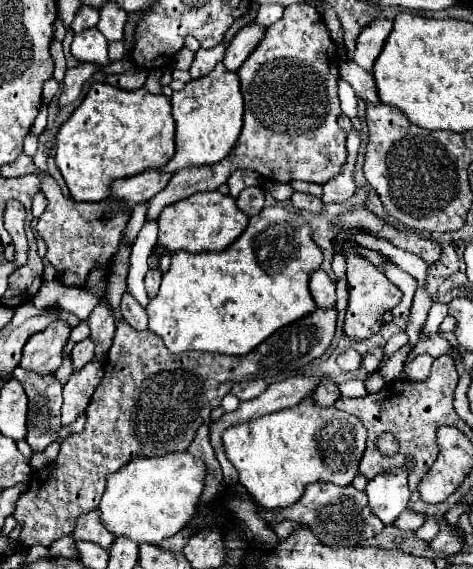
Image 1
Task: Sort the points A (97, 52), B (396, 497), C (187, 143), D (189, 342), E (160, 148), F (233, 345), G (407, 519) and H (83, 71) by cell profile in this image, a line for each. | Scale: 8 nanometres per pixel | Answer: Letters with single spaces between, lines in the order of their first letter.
A
B
C
D F
E
G
H

